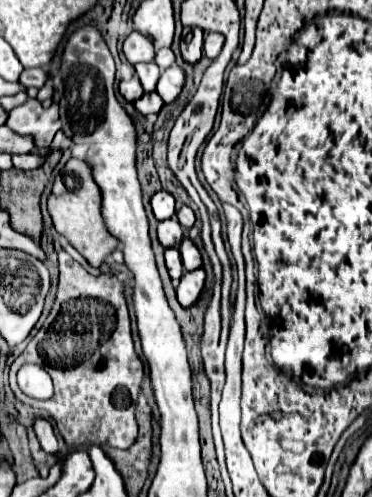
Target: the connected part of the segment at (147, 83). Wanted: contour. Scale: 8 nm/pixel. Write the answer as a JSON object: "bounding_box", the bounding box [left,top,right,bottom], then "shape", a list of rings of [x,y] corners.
{"bounding_box":[135,61,161,93],"shape":[[[153,61],[151,63],[137,63],[135,71],[137,71],[137,77],[139,77],[141,85],[143,85],[143,91],[145,93],[155,91],[155,85],[157,85],[159,75],[161,75],[157,63],[153,63]]]}

